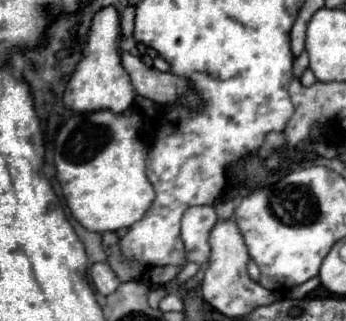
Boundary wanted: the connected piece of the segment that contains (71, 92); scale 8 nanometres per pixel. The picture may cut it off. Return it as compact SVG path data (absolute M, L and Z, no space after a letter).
M115 6L101 8L91 18L91 28L87 34L87 42L83 46L83 56L67 82L63 102L73 112L95 112L97 108L109 108L113 112L123 112L133 104L133 86L131 78L121 64L121 18Z

